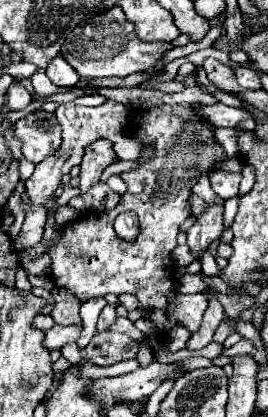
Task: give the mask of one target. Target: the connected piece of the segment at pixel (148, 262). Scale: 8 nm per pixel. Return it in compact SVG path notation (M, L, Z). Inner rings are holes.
M160 105L150 111L140 111L134 135L144 141L144 145L154 145L156 157L140 163L134 171L122 173L128 191L122 195L120 203L108 213L86 213L68 223L62 227L56 243L40 241L32 247L20 249L24 259L36 259L44 253L50 255L54 285L72 291L82 303L108 293L134 293L140 299L142 319L152 321L162 339L166 339L166 335L178 325L196 333L208 307L206 293L178 293L170 257L176 247L178 227L190 217L188 199L194 183L200 173L210 173L214 169L212 159L224 153L222 145L214 139L214 129L208 123L202 123L202 119L190 115L194 107L200 105ZM122 211L134 211L140 219L140 231L134 241L124 241L114 233L114 217Z

